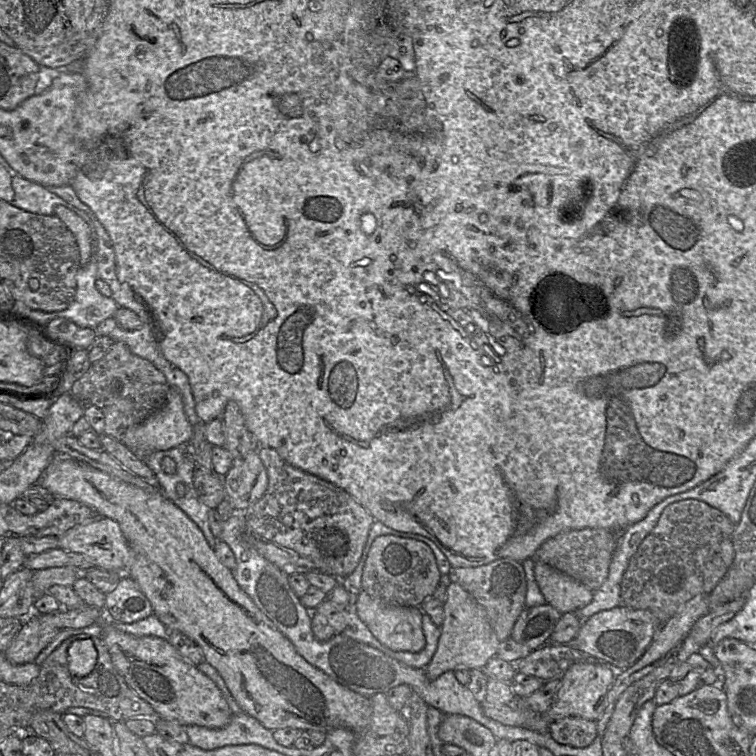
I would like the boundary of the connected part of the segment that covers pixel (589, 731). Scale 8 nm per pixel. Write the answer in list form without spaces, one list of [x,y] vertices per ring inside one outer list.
[[[577,716],[563,717],[550,722],[549,733],[559,744],[584,748],[598,735],[597,721]]]

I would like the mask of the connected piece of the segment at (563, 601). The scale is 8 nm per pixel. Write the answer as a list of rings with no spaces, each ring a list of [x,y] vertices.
[[[535,563],[535,579],[546,603],[562,615],[575,612],[592,601],[590,588],[545,563]]]

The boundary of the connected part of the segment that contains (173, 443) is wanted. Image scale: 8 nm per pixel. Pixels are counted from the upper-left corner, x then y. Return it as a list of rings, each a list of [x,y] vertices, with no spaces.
[[[173,387],[167,392],[164,405],[141,424],[130,427],[121,442],[133,452],[156,452],[187,444],[193,436],[179,391]]]

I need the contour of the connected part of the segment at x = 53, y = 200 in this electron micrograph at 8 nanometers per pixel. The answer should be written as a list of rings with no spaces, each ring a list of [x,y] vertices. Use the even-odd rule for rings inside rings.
[[[19,175],[12,177],[14,199],[11,204],[27,212],[52,216],[56,206],[61,205],[74,212],[74,206],[38,183]]]

